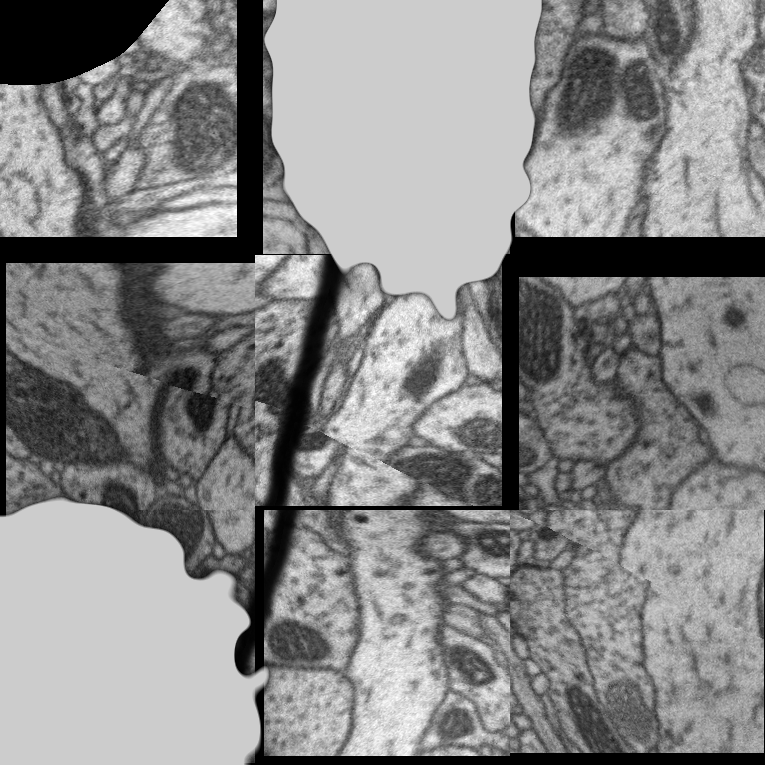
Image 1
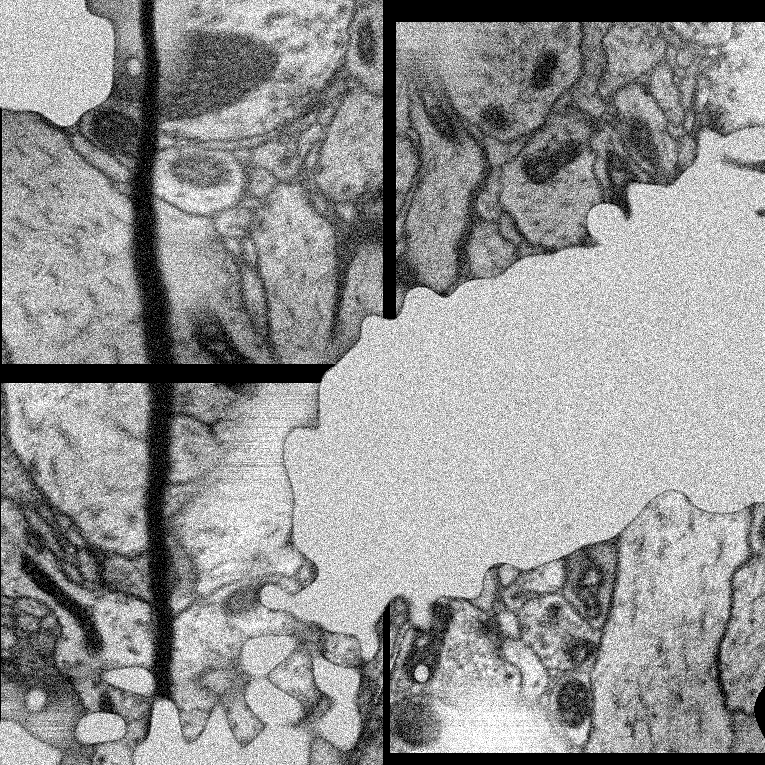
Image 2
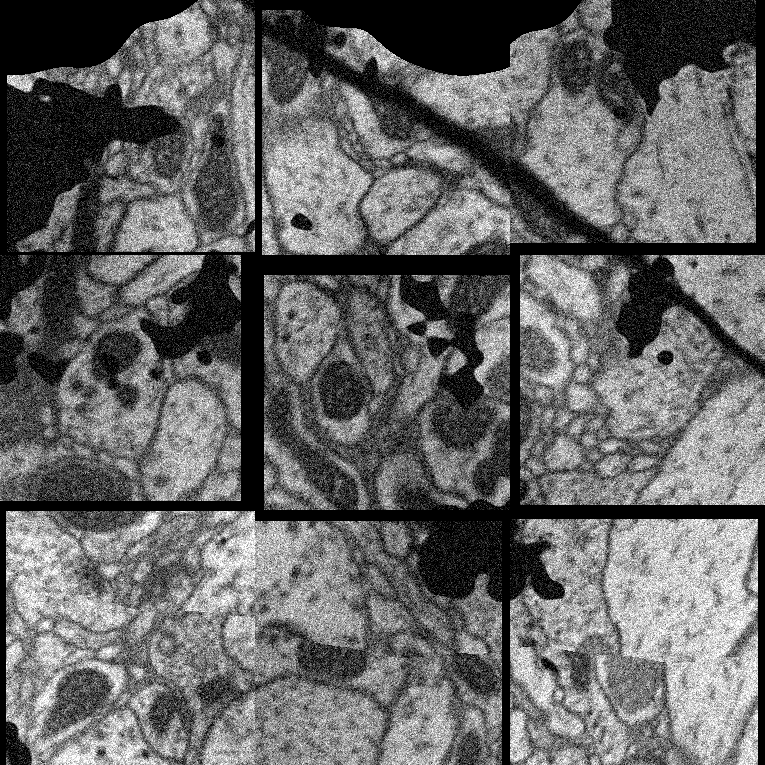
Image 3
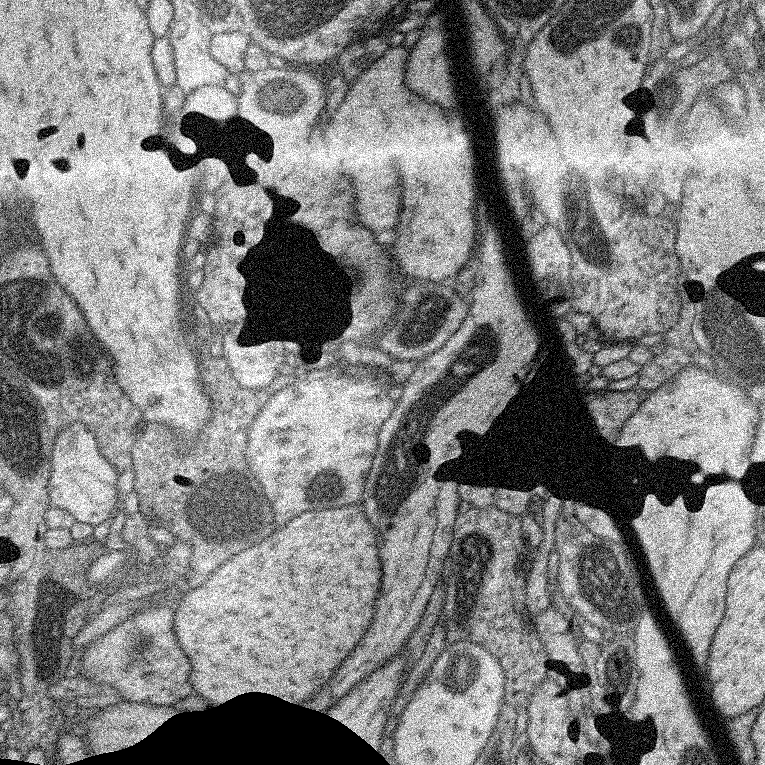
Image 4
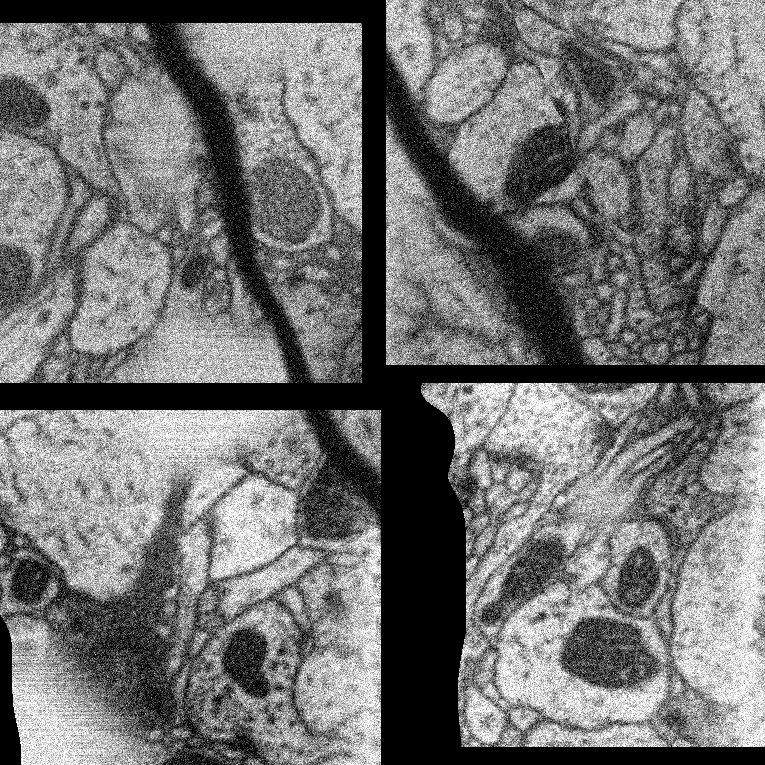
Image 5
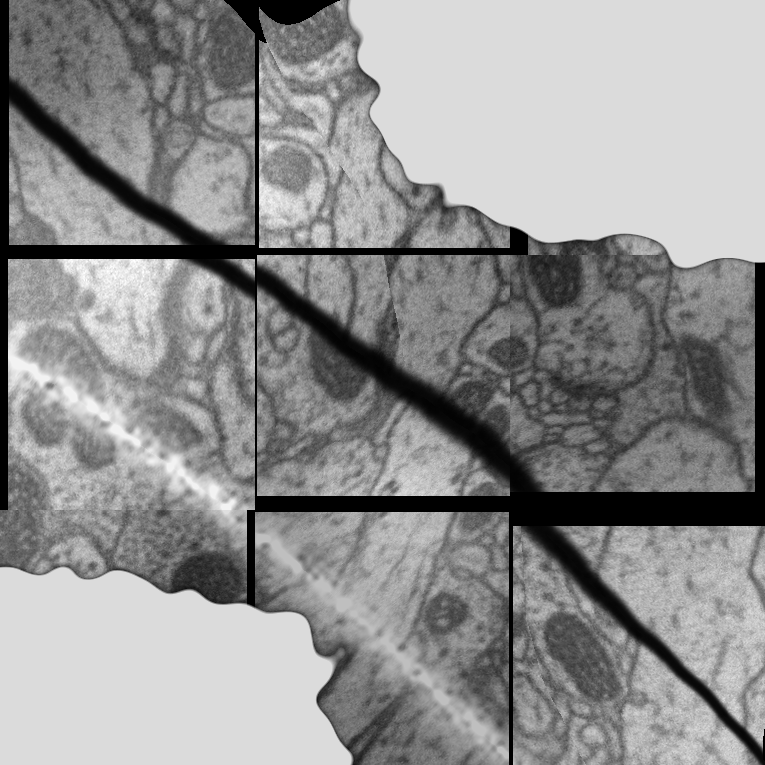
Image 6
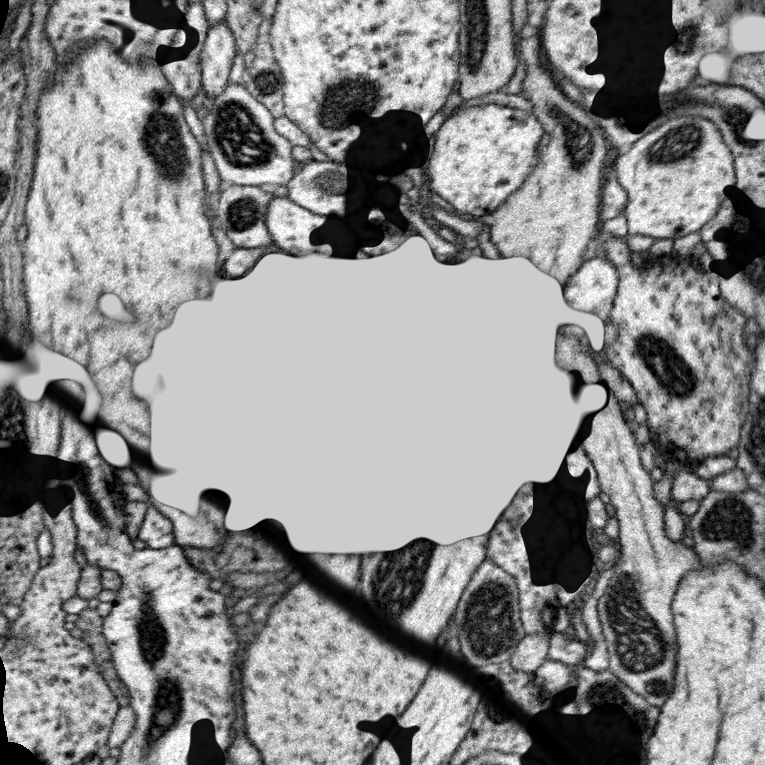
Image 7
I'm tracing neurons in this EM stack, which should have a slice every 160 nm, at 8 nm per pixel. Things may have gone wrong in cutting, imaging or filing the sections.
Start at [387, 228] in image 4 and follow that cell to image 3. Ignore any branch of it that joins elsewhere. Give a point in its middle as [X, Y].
[308, 325]

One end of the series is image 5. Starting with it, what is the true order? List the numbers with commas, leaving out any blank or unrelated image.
5, 3, 1, 6, 4, 2, 7

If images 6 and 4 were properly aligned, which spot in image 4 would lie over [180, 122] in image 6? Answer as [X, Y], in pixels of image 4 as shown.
[171, 51]

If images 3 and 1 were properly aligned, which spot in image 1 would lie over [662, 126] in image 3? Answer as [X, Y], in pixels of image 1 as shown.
[674, 114]

